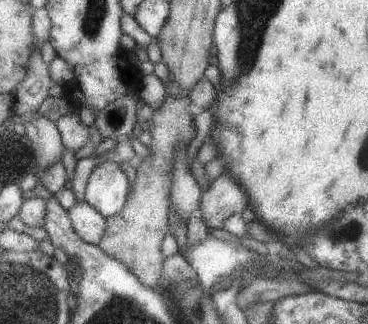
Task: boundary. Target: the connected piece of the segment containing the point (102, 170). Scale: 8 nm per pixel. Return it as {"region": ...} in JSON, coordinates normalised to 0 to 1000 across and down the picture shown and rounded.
{"region":[[[269,500],[247,525],[226,593],[226,617],[274,667],[299,670],[334,636],[348,602],[345,543],[323,506]]]}

